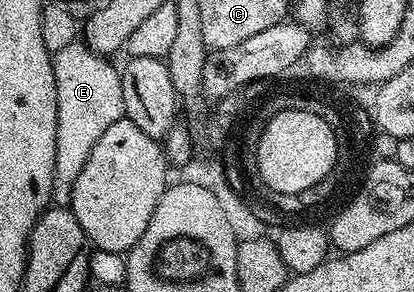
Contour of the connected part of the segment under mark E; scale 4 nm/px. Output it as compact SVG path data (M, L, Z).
M78 40L59 48L51 55L57 97L57 123L55 124L55 172L53 173L52 205L68 207L75 180L91 156L91 148L111 124L125 117L121 71L112 66L108 57L94 53L84 41Z

